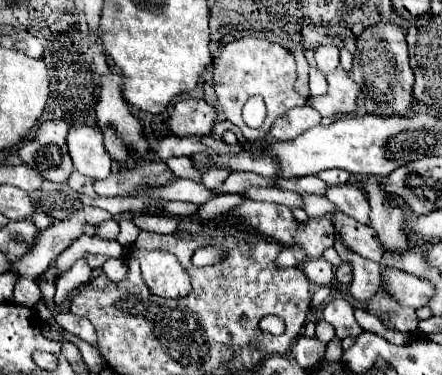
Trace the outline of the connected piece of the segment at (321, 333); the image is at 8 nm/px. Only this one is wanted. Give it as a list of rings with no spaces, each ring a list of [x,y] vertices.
[[[323,319],[317,321],[315,337],[317,337],[323,345],[327,345],[327,343],[333,339],[333,326]]]

